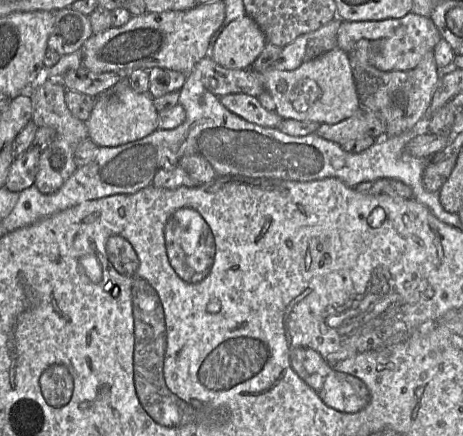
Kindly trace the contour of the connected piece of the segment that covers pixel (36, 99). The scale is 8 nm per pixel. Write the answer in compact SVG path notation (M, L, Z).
M40 78L40 81L31 91L23 95L29 95L32 101L32 117L38 127L48 126L56 130L56 138L41 153L38 162L34 186L43 194L51 194L57 191L64 182L76 171L74 152L77 146L88 138L86 122L72 115L65 102L66 88L61 80Z

